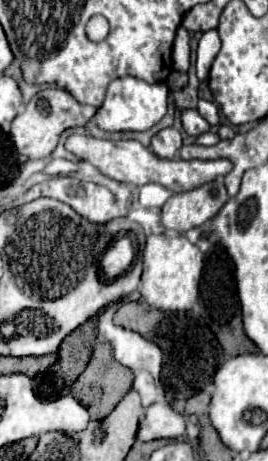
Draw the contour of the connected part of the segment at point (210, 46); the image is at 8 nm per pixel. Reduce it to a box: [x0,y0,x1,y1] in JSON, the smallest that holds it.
[196,30,220,82]

